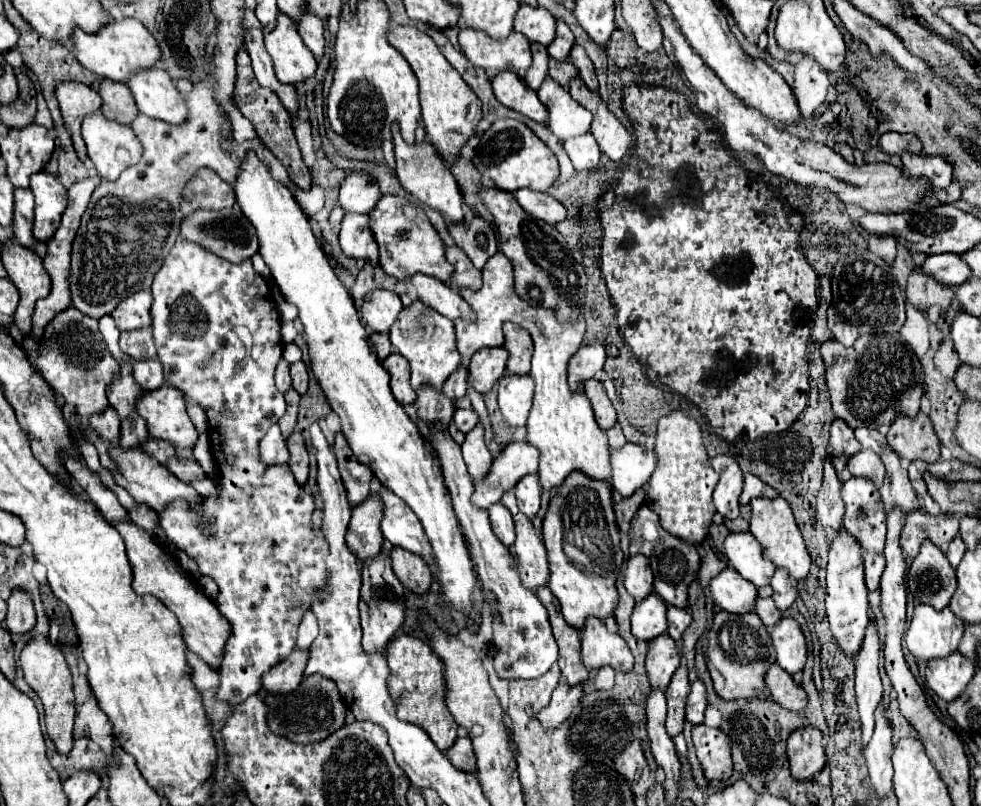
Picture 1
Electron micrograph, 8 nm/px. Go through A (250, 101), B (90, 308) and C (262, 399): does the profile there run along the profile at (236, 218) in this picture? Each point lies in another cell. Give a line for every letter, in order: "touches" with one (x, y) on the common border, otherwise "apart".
A: apart
B: touches (179, 226)
C: touches (213, 252)

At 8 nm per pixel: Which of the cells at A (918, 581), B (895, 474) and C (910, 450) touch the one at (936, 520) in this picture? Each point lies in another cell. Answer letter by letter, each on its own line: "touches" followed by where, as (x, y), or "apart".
A: touches (932, 542)
B: touches (912, 511)
C: apart

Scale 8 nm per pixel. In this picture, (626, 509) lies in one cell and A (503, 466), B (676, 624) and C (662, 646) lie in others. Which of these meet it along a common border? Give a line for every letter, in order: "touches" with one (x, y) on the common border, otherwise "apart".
A: apart
B: touches (635, 513)
C: apart

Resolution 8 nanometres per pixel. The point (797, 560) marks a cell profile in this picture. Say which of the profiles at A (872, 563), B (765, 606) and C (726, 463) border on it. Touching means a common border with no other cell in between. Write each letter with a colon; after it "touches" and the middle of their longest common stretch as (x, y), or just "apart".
A: apart
B: apart
C: touches (741, 490)

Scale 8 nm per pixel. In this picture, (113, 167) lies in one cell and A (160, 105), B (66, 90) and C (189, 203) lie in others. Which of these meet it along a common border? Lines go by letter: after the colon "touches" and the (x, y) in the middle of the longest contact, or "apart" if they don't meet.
A: apart
B: touches (80, 131)
C: apart

